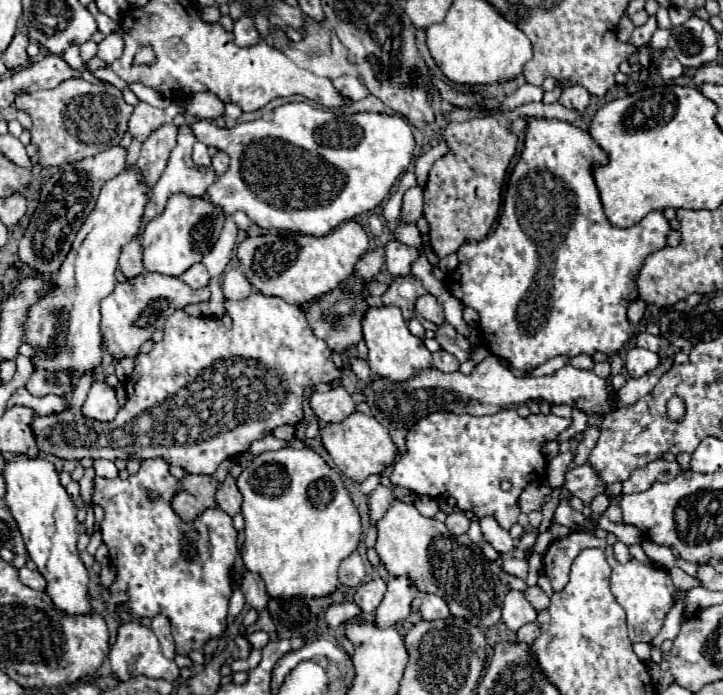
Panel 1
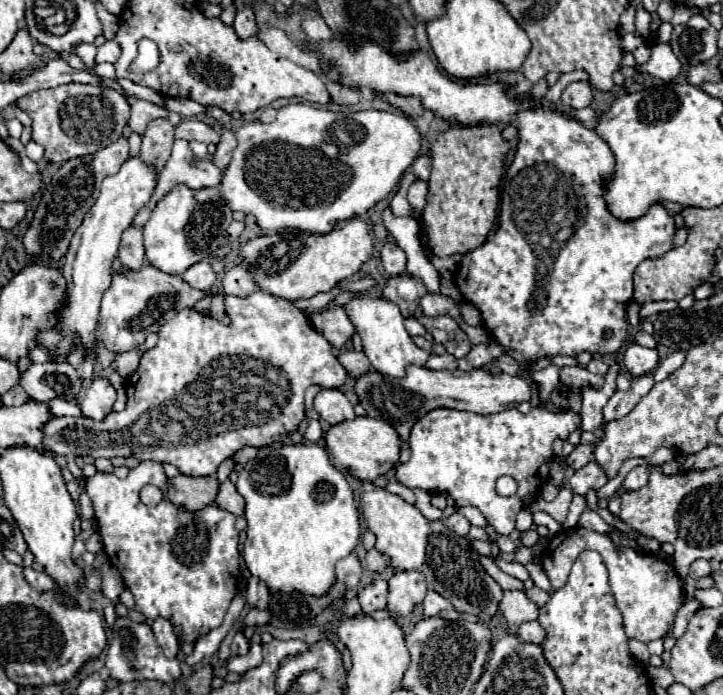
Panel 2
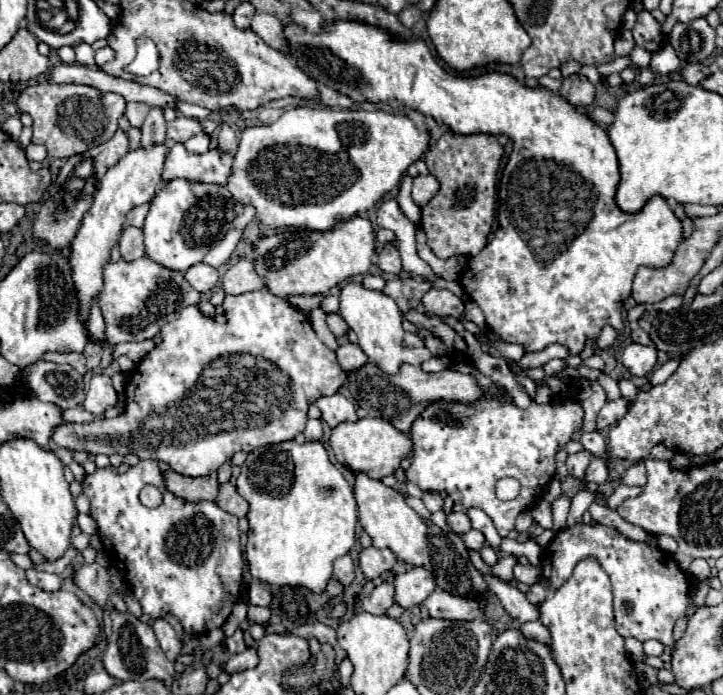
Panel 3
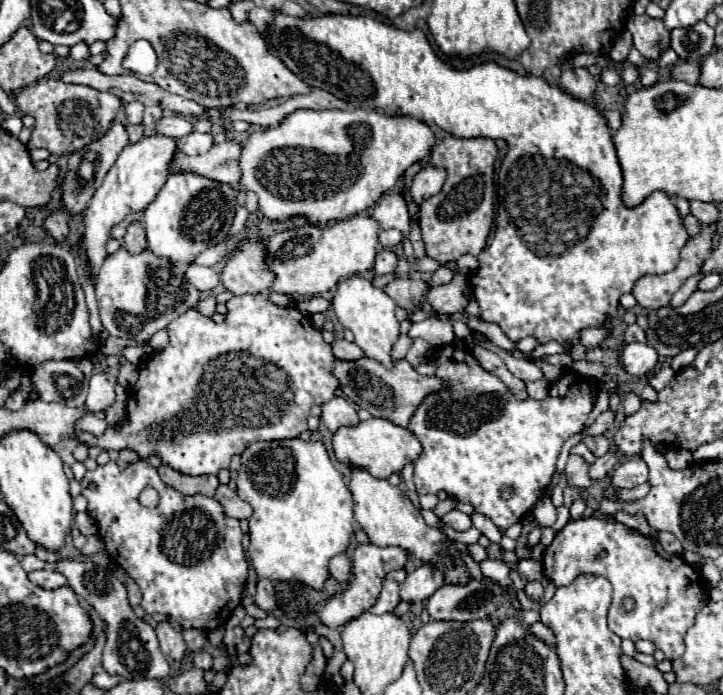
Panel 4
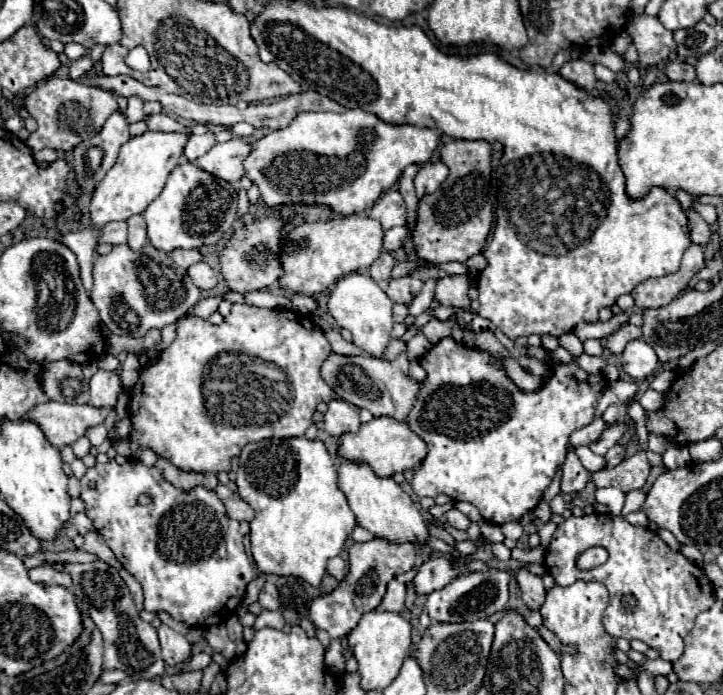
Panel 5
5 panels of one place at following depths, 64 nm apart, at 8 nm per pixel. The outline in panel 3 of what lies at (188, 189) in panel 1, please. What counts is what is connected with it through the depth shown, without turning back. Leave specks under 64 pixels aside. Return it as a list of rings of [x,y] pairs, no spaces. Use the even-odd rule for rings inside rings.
[[[176,142],[166,156],[162,182],[184,178],[188,182],[226,184],[230,170],[232,170],[232,156],[220,156],[218,150],[208,150],[206,154],[198,156],[188,152],[184,144]],[[142,204],[142,206],[134,208],[134,210],[128,214],[128,224],[142,228],[142,226],[144,226],[144,220],[146,220],[146,214],[148,214],[148,206],[150,206],[150,204]]]

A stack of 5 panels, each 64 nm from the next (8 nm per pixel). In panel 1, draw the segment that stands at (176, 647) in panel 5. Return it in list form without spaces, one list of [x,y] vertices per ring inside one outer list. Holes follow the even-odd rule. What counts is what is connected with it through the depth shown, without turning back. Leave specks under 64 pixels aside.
[[[158,614],[152,618],[152,624],[150,624],[152,632],[156,634],[160,646],[162,646],[162,652],[166,658],[174,658],[174,638],[172,638],[172,632],[170,632],[170,622],[166,616]]]

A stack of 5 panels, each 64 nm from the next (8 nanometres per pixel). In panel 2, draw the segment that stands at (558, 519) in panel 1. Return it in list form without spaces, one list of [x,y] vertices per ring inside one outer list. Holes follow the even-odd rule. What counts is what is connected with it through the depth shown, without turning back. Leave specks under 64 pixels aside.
[[[586,511],[582,512],[582,516],[580,516],[580,520],[578,520],[578,524],[582,526],[582,528],[586,528],[586,530],[594,530],[594,532],[599,533],[615,533],[616,530],[612,526],[608,526],[596,512]]]

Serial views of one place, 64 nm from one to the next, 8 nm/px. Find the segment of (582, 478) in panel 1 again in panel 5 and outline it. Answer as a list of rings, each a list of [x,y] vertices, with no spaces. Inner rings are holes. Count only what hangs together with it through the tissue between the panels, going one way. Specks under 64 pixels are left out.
[[[616,444],[616,446],[612,446],[612,448],[606,452],[606,456],[604,456],[604,460],[606,460],[606,468],[614,468],[614,466],[618,466],[618,464],[622,462],[622,458],[624,458],[624,452],[626,452],[626,446],[624,446],[624,444]]]

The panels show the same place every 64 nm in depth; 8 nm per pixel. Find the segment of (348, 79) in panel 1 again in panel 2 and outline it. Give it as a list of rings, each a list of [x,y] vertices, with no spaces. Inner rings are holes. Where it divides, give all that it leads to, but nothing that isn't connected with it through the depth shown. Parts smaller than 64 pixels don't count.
[[[330,82],[328,84],[328,92],[332,96],[334,104],[358,104],[360,100],[360,88],[352,88],[352,86],[342,86],[338,82]]]

